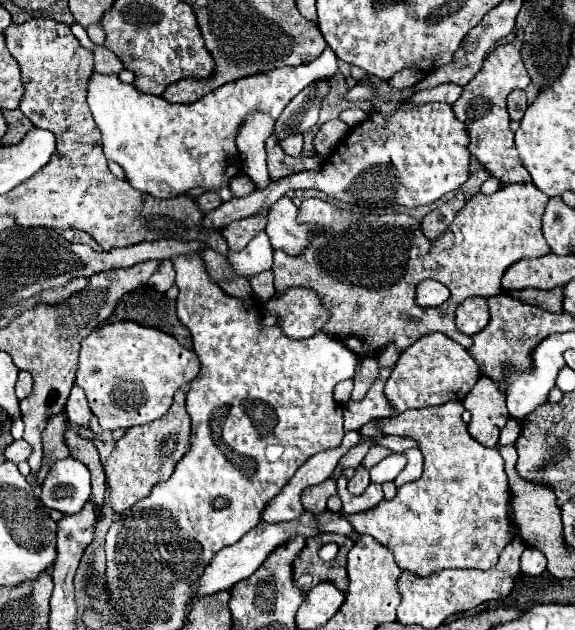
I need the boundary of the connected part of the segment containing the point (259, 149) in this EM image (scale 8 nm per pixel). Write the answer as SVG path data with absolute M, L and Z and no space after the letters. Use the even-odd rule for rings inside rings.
M253 113L247 117L237 135L237 147L243 159L243 171L255 181L257 189L263 189L271 183L265 165L265 141L273 131L275 121L269 115Z

